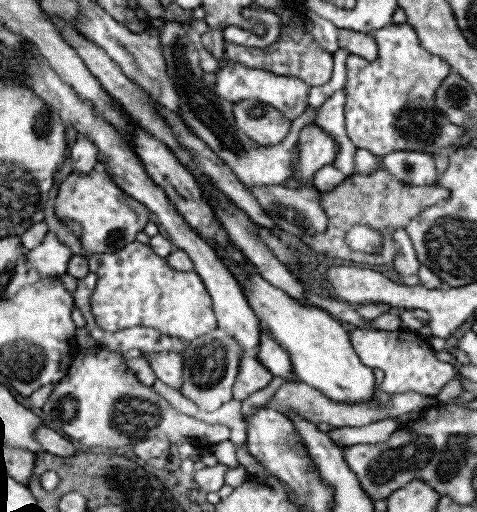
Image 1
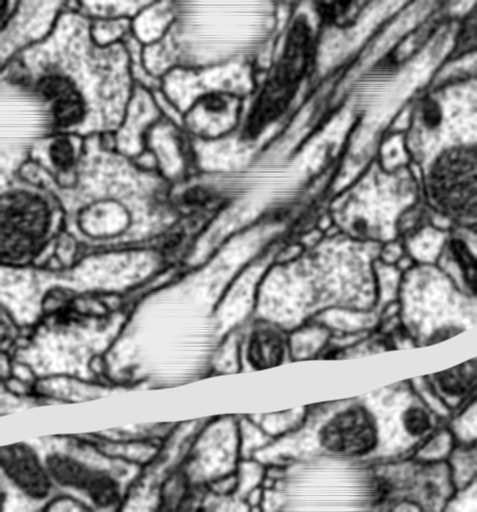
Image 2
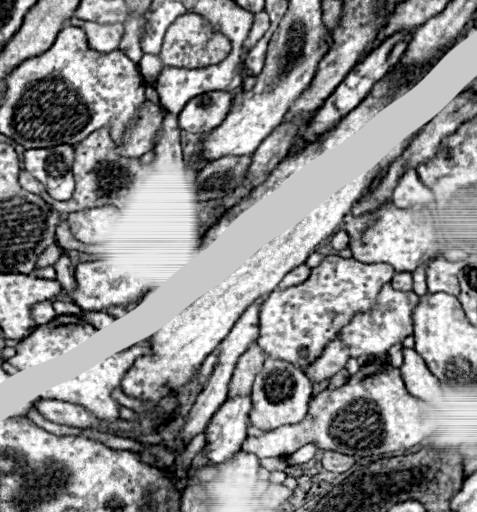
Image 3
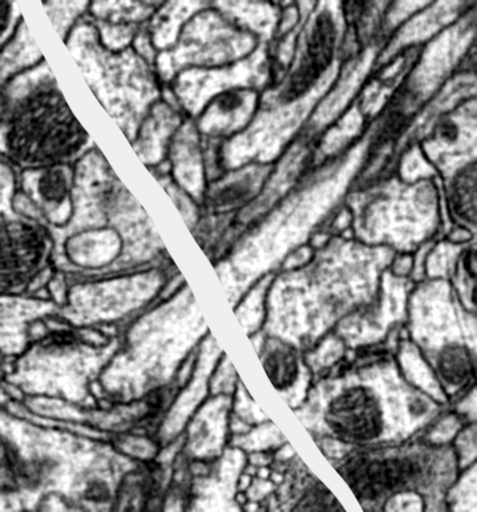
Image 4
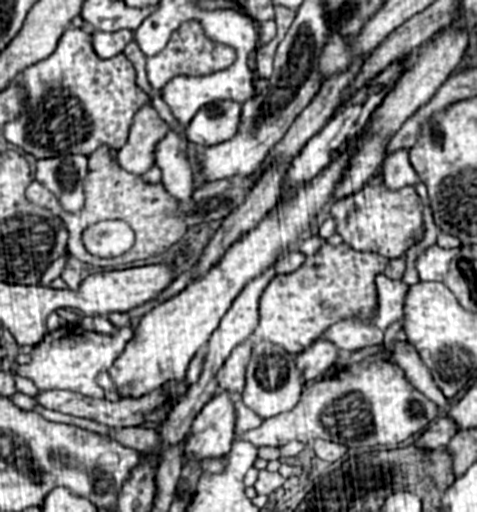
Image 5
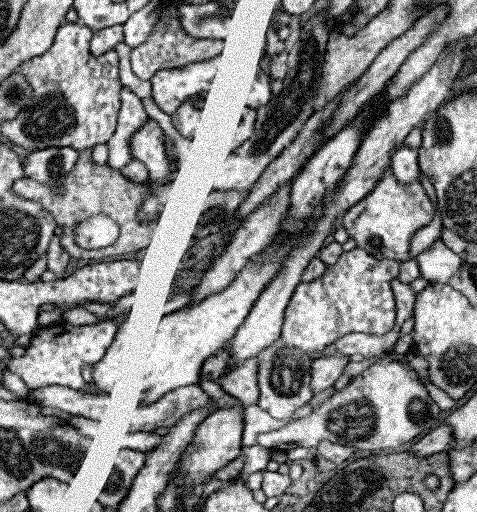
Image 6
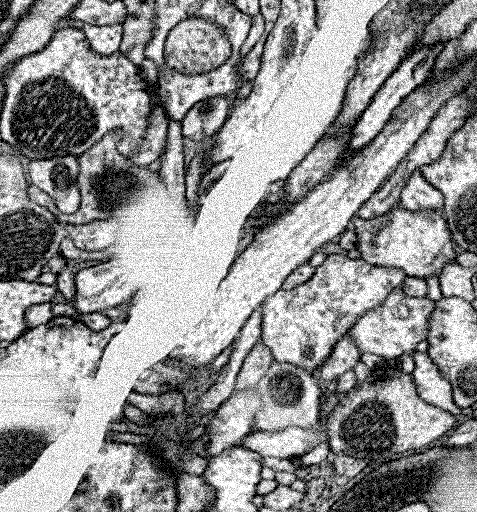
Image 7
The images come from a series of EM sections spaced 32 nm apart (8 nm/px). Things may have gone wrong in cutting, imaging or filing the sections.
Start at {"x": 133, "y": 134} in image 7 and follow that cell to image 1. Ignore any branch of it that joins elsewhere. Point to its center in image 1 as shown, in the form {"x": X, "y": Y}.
{"x": 390, "y": 104}

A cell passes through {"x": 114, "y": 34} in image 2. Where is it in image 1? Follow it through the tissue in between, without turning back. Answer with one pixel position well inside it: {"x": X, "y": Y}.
{"x": 356, "y": 43}

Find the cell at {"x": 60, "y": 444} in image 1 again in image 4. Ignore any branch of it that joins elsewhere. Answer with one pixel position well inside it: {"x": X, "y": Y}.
{"x": 442, "y": 435}

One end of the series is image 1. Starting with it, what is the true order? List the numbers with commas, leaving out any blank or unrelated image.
1, 6, 2, 5, 4, 3, 7

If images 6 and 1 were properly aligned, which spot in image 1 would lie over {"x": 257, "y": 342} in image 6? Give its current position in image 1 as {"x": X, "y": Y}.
{"x": 238, "y": 334}

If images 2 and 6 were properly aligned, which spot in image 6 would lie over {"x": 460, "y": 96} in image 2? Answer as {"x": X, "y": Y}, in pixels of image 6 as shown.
{"x": 472, "y": 115}

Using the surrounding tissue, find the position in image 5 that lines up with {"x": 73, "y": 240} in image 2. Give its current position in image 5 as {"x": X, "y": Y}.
{"x": 79, "y": 260}

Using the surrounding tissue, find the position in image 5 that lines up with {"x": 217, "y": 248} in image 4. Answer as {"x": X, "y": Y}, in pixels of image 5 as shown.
{"x": 206, "y": 255}

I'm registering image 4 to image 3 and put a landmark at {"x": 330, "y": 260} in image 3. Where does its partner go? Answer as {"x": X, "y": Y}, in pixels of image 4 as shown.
{"x": 333, "y": 242}

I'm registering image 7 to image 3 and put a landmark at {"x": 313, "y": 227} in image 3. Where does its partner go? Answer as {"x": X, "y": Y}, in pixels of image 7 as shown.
{"x": 320, "y": 225}

